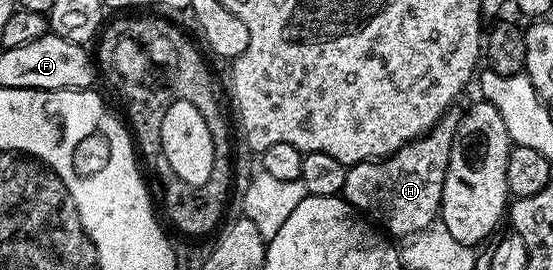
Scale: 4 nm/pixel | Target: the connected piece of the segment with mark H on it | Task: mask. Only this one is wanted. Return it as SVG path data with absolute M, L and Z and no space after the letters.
M451 109L422 138L404 144L394 154L353 164L346 172L342 198L363 216L378 219L374 221L387 236L421 234L436 222L442 209L444 177L448 173L459 118L459 112Z

